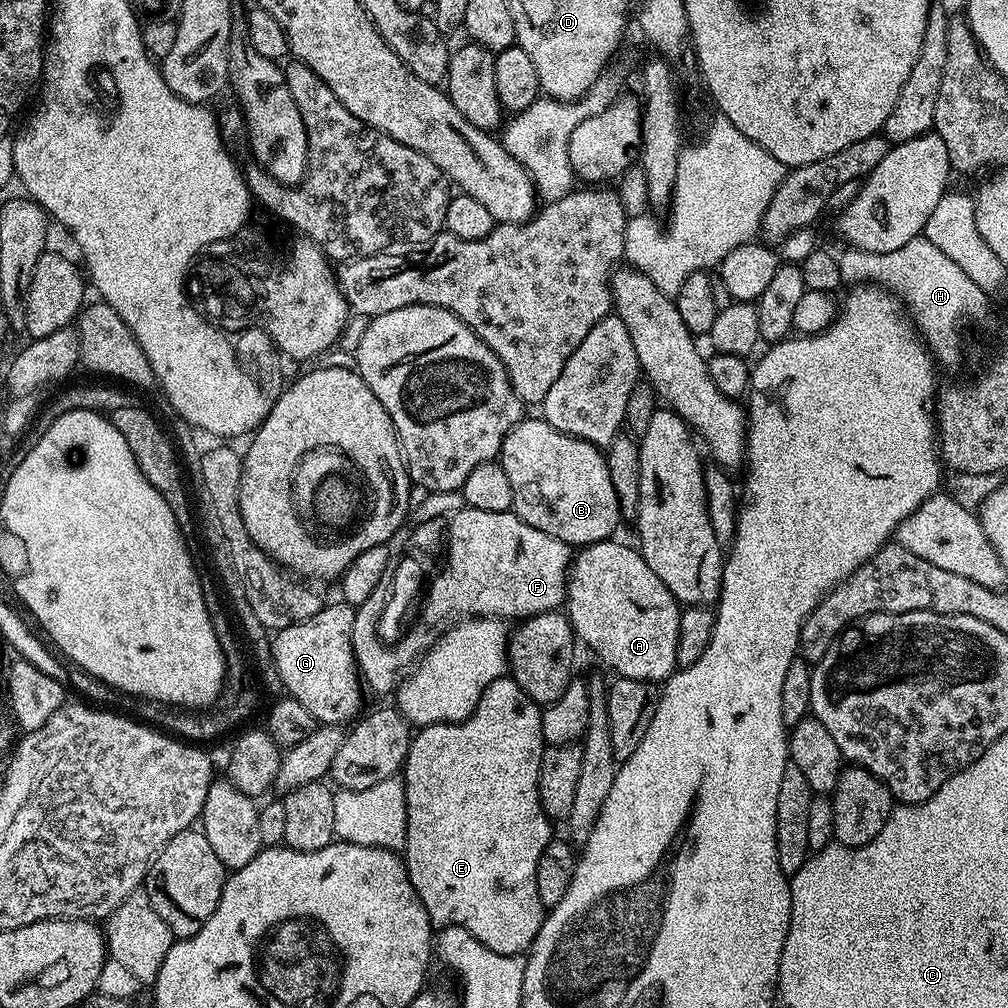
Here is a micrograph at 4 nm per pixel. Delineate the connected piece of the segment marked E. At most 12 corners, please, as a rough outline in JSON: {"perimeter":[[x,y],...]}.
{"perimeter":[[511,675],[402,769],[433,925],[527,953],[541,705]]}

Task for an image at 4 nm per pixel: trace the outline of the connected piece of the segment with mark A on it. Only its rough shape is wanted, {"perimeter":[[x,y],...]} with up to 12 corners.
{"perimeter":[[635,547],[568,570],[579,643],[625,680],[677,671],[681,605]]}

